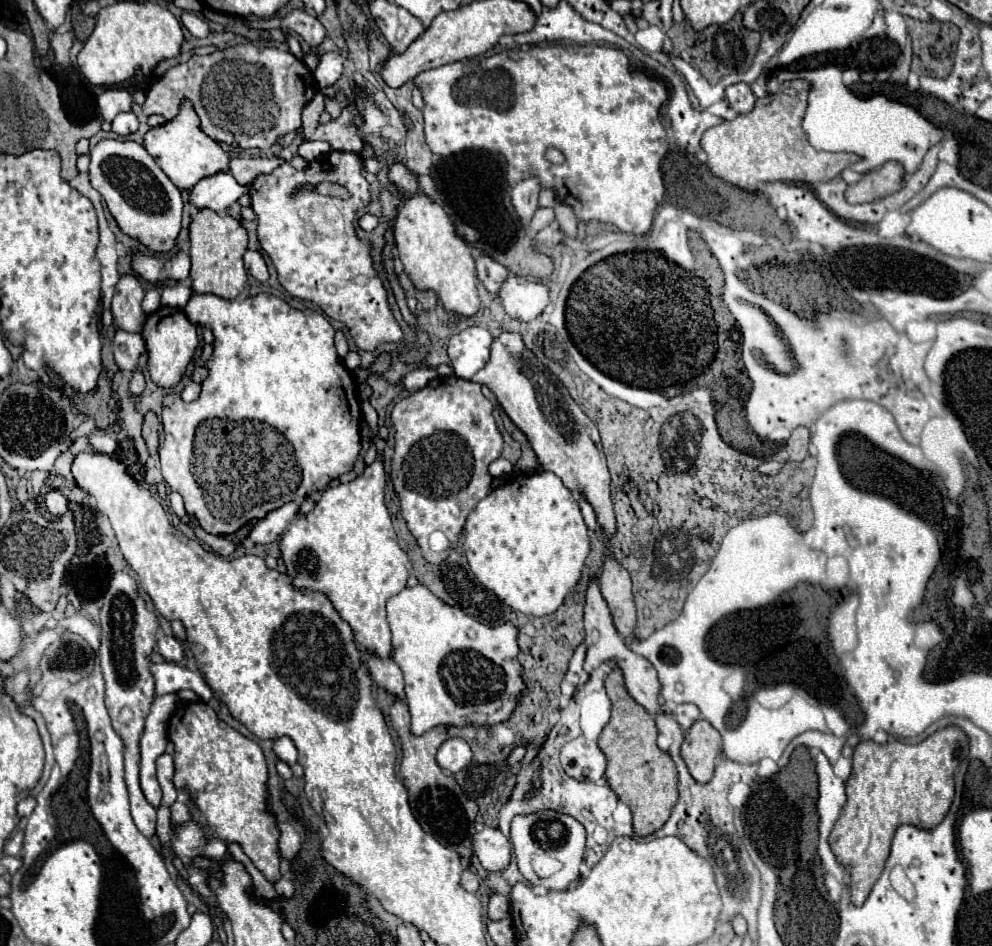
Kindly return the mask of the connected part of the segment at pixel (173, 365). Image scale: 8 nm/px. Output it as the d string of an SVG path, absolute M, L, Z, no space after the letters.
M160 308L154 314L148 316L144 330L142 330L146 352L148 352L148 372L150 378L164 388L172 388L180 382L180 378L186 372L186 366L190 364L194 350L198 346L198 334L196 326L186 318L186 314L178 308Z

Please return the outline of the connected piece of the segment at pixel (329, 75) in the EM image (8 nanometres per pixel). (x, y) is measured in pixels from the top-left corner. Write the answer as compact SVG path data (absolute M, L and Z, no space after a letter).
M326 52L322 56L322 62L314 70L314 78L318 86L324 88L334 84L342 76L342 68L344 68L344 58L340 56L340 52Z

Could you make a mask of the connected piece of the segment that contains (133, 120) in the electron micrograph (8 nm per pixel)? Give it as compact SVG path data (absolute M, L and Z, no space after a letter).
M122 112L114 118L112 122L112 130L118 134L118 136L130 136L138 130L138 118L134 116L134 112Z

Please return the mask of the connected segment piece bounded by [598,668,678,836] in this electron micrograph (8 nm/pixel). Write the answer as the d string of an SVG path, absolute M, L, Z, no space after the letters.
M618 668L606 676L606 694L612 702L612 718L598 738L598 746L608 760L606 780L612 792L632 810L634 834L648 836L666 824L678 800L676 766L672 758L656 746L656 724L650 714L626 692L624 678Z

